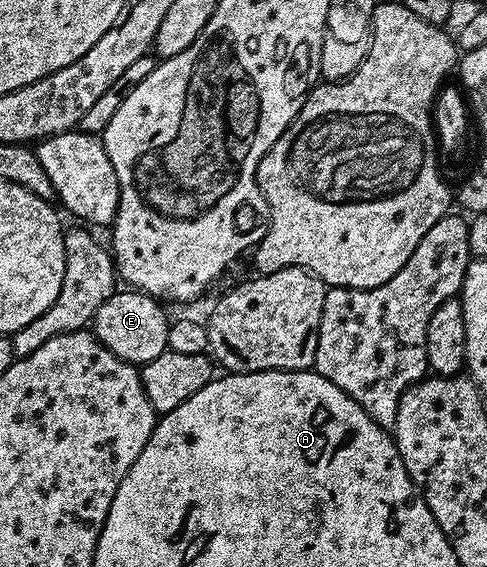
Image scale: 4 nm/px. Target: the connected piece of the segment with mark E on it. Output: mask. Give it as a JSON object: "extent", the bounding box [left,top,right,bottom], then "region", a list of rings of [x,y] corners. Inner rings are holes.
{"extent":[92,290,170,366],"region":[[[137,290],[125,291],[115,291],[114,296],[108,298],[108,302],[104,302],[104,306],[100,306],[100,310],[96,310],[92,321],[92,331],[105,348],[112,350],[112,354],[116,354],[116,358],[135,366],[141,366],[152,362],[152,358],[160,358],[160,354],[167,351],[170,320],[168,315],[166,316],[165,310],[161,308],[162,304],[155,297],[147,296],[145,292]]]}

